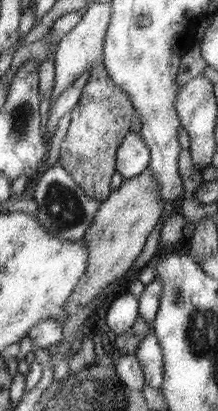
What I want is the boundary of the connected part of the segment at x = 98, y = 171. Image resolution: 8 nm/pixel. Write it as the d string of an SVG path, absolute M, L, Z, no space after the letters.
M104 63L95 69L91 68L81 98L71 111L71 122L60 144L58 160L87 196L100 201L110 196L111 176L117 169L117 148L125 140L137 116L130 96L107 74Z

